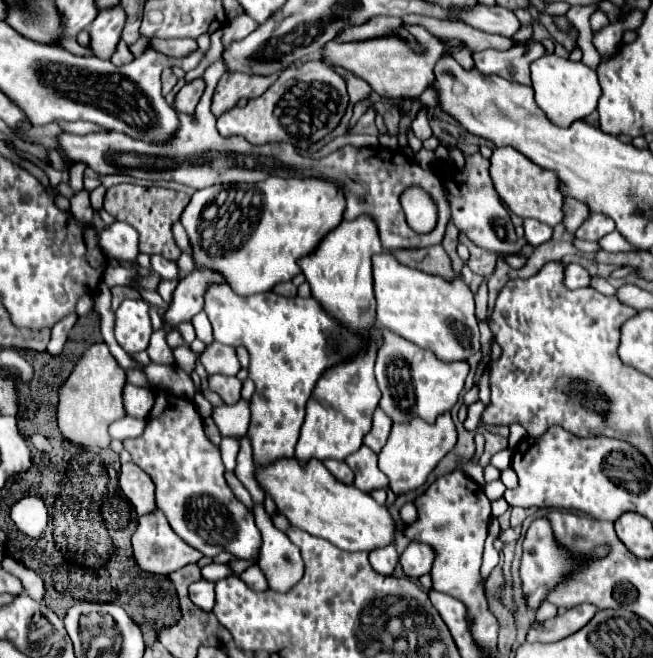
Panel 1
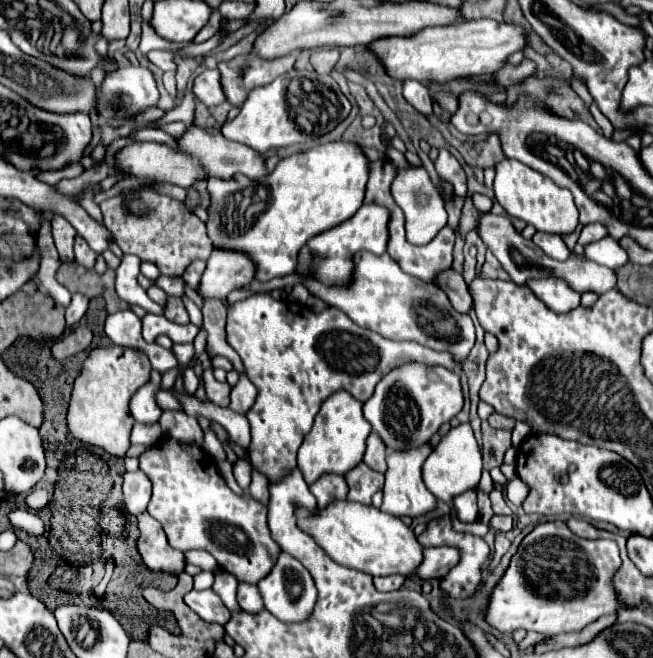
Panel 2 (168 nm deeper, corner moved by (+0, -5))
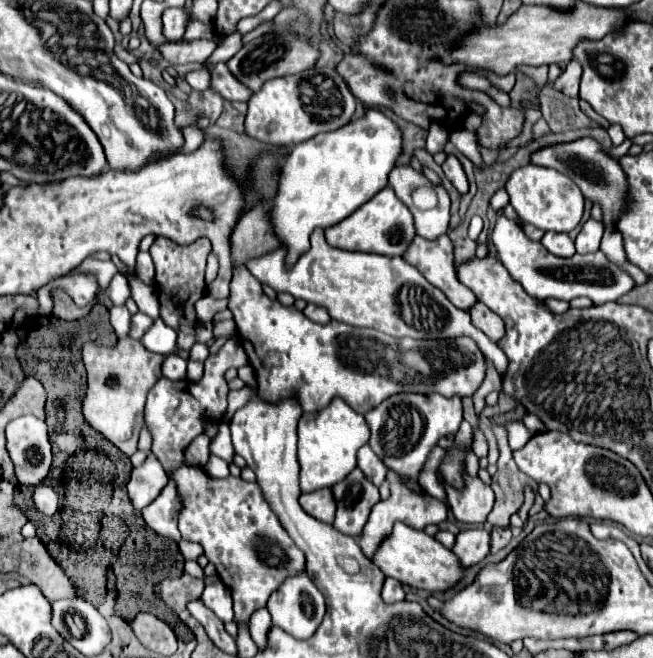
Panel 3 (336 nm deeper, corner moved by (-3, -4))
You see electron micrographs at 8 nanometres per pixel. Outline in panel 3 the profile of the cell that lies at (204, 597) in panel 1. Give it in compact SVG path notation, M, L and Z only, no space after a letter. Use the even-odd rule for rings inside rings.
M212 582L204 588L202 592L202 598L204 598L204 604L222 620L222 622L230 622L234 618L234 612L232 612L232 596L230 596L230 590L220 582Z

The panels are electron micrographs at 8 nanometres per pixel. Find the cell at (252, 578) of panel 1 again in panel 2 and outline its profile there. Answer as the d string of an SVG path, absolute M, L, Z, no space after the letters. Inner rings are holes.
M245 581L239 583L237 603L239 603L241 609L245 609L249 613L255 613L255 611L263 609L263 599L259 595L259 589L255 585L251 585L251 583L245 583Z

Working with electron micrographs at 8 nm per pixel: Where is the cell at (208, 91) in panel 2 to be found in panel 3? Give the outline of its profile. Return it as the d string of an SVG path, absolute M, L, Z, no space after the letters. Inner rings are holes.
M218 62L212 70L212 88L230 102L248 102L254 94L248 86L238 82L232 72L228 70L226 62Z

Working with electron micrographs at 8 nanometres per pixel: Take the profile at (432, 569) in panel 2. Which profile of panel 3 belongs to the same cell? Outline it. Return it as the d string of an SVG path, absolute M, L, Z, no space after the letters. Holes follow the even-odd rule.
M464 530L456 536L456 546L452 552L460 558L462 566L472 566L482 562L492 546L492 538L488 530Z

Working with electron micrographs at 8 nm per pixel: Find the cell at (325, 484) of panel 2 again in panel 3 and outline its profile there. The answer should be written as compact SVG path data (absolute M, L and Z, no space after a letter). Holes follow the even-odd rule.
M316 490L312 494L300 494L300 506L304 508L306 514L310 514L312 518L316 518L324 524L334 522L336 504L332 502L330 490Z

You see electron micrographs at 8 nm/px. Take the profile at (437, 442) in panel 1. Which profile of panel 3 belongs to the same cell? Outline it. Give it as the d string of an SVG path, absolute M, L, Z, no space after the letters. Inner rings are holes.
M388 472L388 478L392 478L392 494L390 494L388 500L380 500L372 508L372 514L370 514L366 526L364 526L364 530L360 534L360 542L358 542L360 548L362 548L362 554L368 560L372 560L372 556L378 550L380 542L390 536L392 526L396 522L402 522L402 524L406 524L410 528L416 528L416 530L424 530L428 524L440 524L448 516L448 508L446 508L444 502L440 502L436 498L432 498L432 502L424 502L424 494L412 494L412 490L404 490L404 486L400 486L400 482L402 482L400 476Z

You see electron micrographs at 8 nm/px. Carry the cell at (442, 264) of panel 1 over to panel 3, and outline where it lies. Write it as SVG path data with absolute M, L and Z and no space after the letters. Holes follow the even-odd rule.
M476 302L476 306L470 310L470 316L472 316L472 324L478 330L482 330L492 342L500 342L504 338L504 322L482 302Z

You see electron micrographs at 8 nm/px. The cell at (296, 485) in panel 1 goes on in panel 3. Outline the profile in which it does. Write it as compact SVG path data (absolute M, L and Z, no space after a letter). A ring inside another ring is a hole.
M400 522L394 526L392 538L380 544L374 564L386 576L392 576L402 584L414 586L418 590L428 590L428 592L446 592L464 578L464 568L460 566L460 560L452 550L444 548L436 538L428 536L426 532L412 530L410 526L404 526Z

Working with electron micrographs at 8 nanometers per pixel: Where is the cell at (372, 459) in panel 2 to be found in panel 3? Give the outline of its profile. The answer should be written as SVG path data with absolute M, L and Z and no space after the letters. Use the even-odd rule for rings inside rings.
M368 444L362 450L358 450L358 468L374 486L380 486L386 480L388 468L384 466L384 462L380 462L380 458L376 458L376 454L372 454Z

